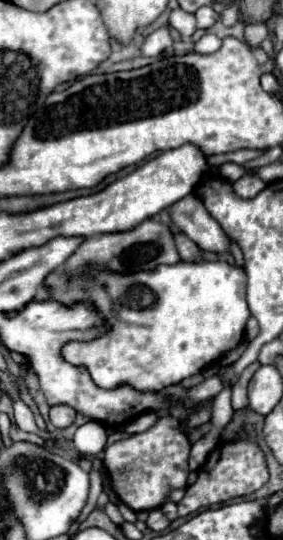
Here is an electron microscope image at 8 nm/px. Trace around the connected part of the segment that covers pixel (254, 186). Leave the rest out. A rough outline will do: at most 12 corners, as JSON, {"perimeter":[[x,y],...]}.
{"perimeter":[[243,176],[233,182],[235,194],[255,198],[267,184],[257,176]]}

